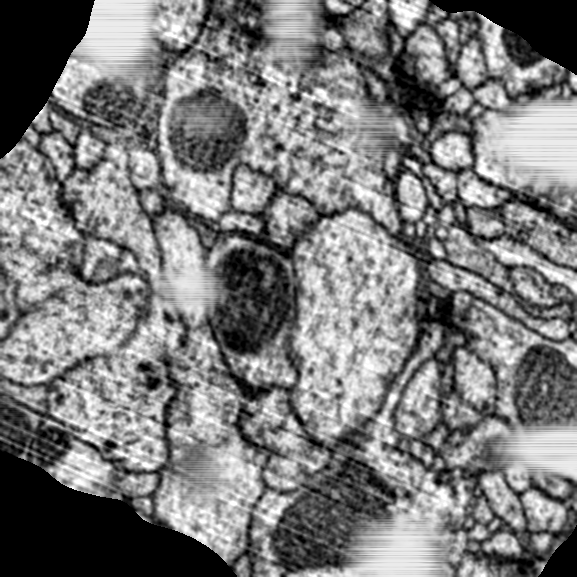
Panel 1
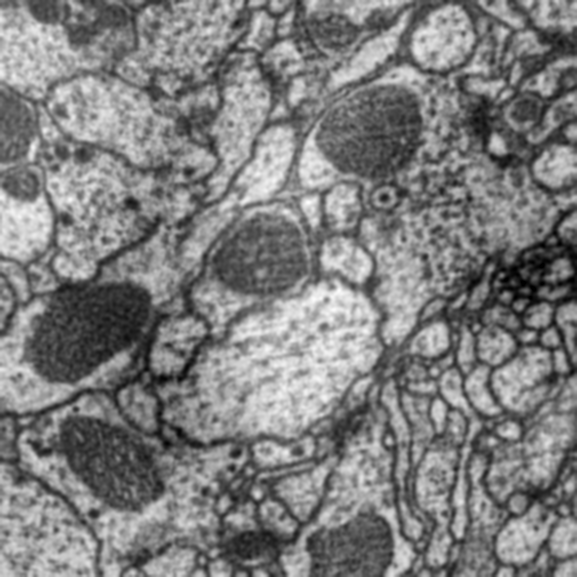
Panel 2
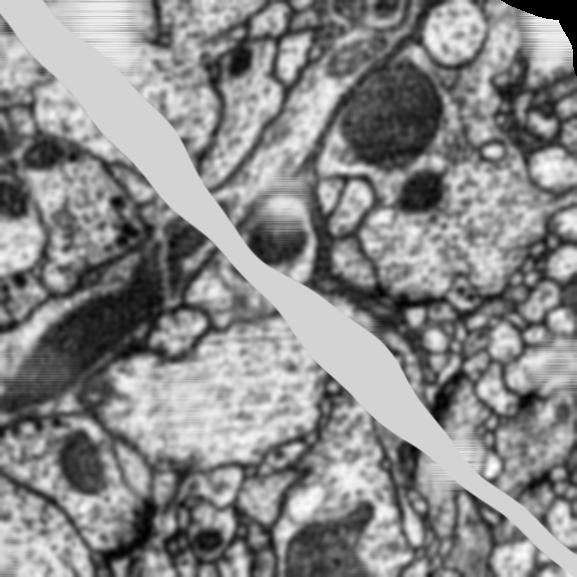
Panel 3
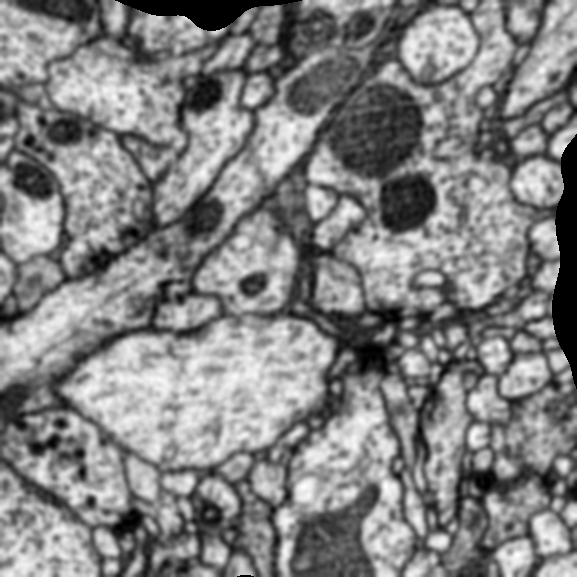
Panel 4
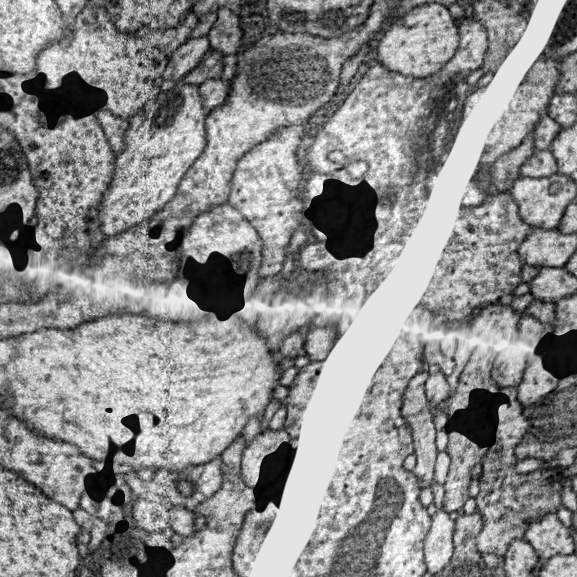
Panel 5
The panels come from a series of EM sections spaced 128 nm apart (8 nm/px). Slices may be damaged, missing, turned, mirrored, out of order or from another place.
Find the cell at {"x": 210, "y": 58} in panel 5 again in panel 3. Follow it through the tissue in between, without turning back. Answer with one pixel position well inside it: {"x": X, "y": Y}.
{"x": 309, "y": 19}

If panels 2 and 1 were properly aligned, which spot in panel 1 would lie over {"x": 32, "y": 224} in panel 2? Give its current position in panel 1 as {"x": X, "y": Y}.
{"x": 87, "y": 460}

